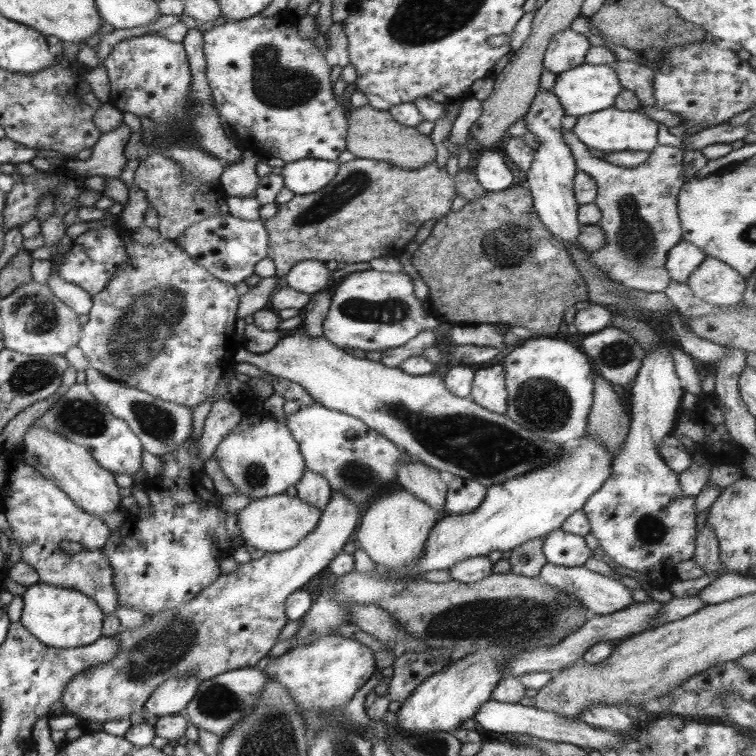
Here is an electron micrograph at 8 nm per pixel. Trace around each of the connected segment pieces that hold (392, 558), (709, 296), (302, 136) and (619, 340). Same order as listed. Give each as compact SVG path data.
M389 487L383 490L383 496L379 496L361 516L355 540L376 565L402 572L414 565L422 555L429 529L440 517L436 510L414 498L403 487Z
M706 257L688 274L686 286L703 302L732 306L742 301L746 284L736 270L715 258Z
M257 14L239 22L227 21L202 32L210 96L241 150L255 152L263 158L280 158L285 163L304 158L335 161L341 151L346 150L348 107L333 96L329 80L331 67L324 54L309 37L301 38L295 22L283 22L276 15L262 17Z
M613 326L581 336L578 347L582 354L588 357L596 373L599 373L608 383L617 384L621 388L625 388L629 382L633 382L645 354L634 338Z

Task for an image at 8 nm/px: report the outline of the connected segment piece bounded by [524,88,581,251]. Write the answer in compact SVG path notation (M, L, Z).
M538 88L537 94L535 98L532 98L530 107L524 116L526 129L532 132L540 142L540 145L534 149L535 154L530 168L525 172L525 185L532 196L535 214L542 226L545 226L545 229L561 244L571 245L571 247L575 247L575 250L581 251L575 241L581 226L577 220L579 205L576 203L572 191L573 179L577 170L569 147L560 137L560 122L564 116L563 107L551 90Z

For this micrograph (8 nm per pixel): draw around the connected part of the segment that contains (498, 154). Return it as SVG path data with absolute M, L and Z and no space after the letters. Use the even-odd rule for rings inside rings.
M479 150L479 158L471 170L478 185L485 191L494 193L513 185L509 162L501 151Z

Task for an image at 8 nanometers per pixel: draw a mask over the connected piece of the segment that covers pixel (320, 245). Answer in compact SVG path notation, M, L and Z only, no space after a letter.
M354 158L351 161L341 163L338 165L337 174L325 185L322 189L317 190L317 192L311 194L293 195L293 198L289 202L284 202L283 204L276 204L277 211L271 218L267 220L262 220L263 229L267 231L267 256L271 262L273 262L275 268L275 276L286 276L289 270L297 264L297 262L305 260L315 260L321 263L327 263L330 260L335 262L343 262L346 264L353 263L367 263L373 259L380 257L392 257L397 255L411 242L417 233L417 229L427 220L439 219L443 215L446 215L451 208L451 201L456 196L456 188L454 185L454 180L445 171L444 168L437 166L435 159L427 161L423 166L419 166L418 169L409 170L400 166L395 166L393 163L384 160L369 160L364 158Z

